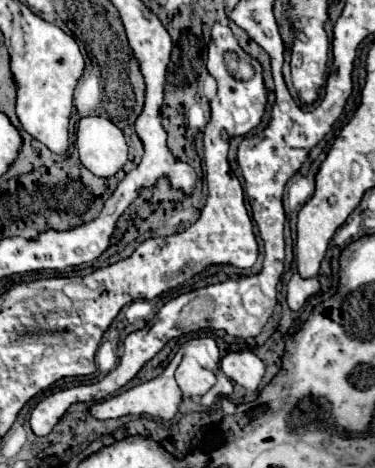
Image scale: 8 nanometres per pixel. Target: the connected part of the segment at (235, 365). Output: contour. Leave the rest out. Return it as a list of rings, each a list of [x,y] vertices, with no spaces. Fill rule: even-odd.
[[[241,347],[239,351],[229,351],[221,359],[221,369],[229,379],[233,379],[235,383],[243,385],[249,391],[257,391],[265,375],[265,363],[249,347]]]

